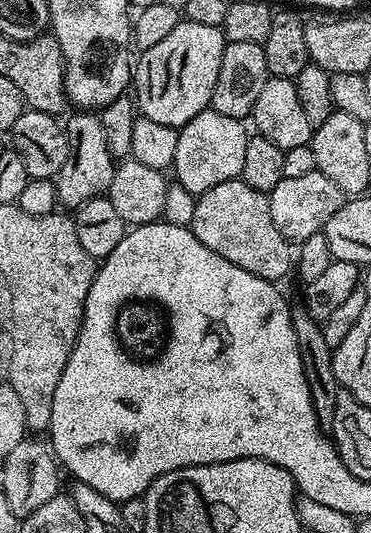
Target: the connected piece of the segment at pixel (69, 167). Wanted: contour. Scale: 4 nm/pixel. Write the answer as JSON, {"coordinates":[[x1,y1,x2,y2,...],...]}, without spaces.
{"coordinates":[[94,112,72,114,64,122,70,149,68,160,64,160,64,168,60,168,60,172,52,180,56,188,58,206,70,212,77,210,88,200,103,197,109,191,116,165,115,158,108,152,108,140,104,140,101,117]]}

